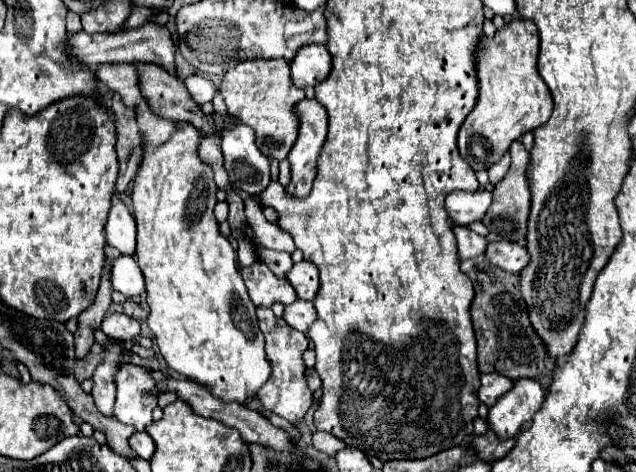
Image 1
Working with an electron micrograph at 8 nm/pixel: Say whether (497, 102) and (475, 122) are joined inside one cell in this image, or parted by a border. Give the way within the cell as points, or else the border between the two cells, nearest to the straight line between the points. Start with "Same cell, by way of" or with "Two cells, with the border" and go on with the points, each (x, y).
Same cell, by way of (489, 113)

